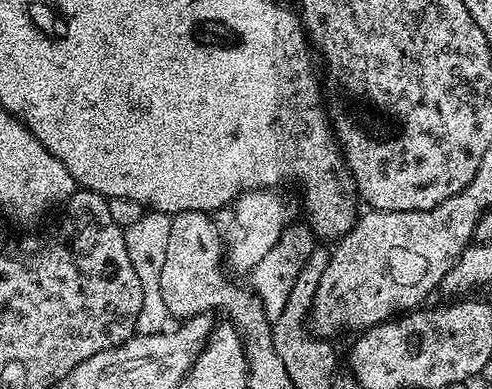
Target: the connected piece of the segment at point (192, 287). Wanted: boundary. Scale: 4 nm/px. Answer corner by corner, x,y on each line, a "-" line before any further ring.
181,211
171,218
168,250
164,252
164,269
160,269
160,297
164,299
167,316
174,321
185,321
213,312
210,303
222,299
224,271
218,268
218,259
224,255
224,239
218,236
218,227
204,211

